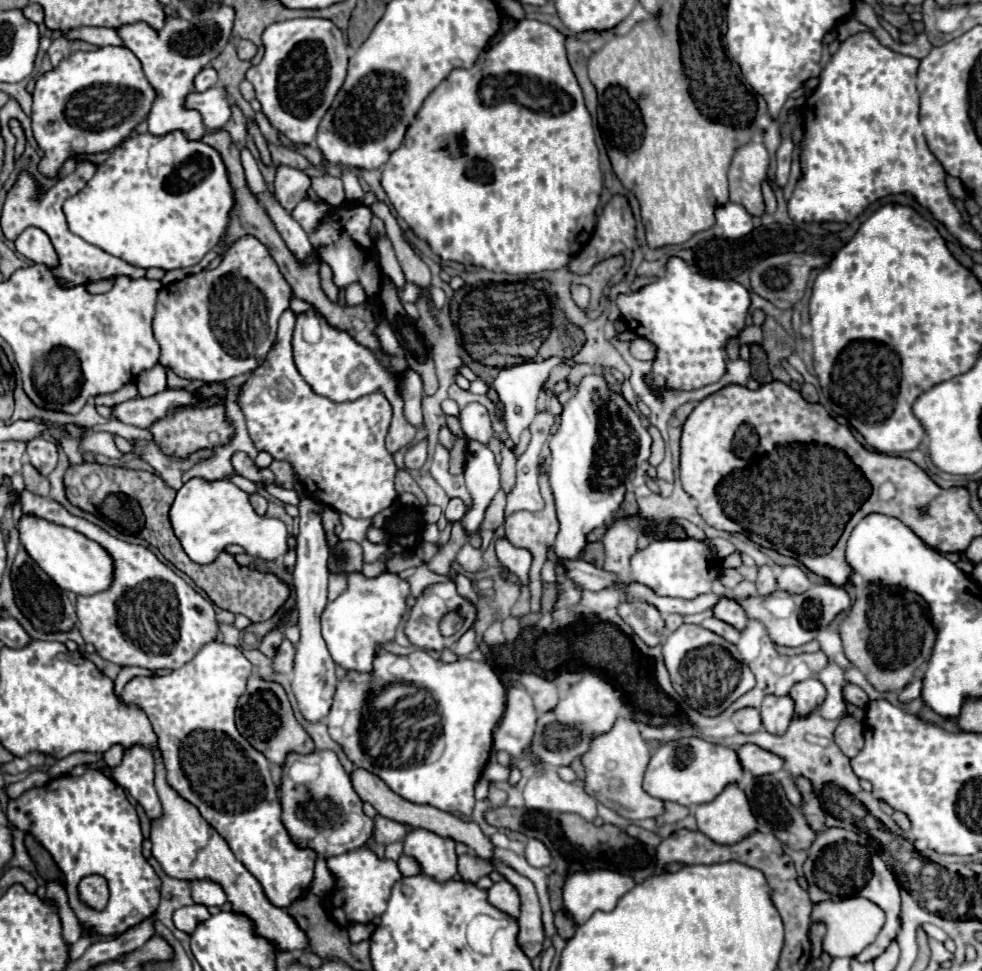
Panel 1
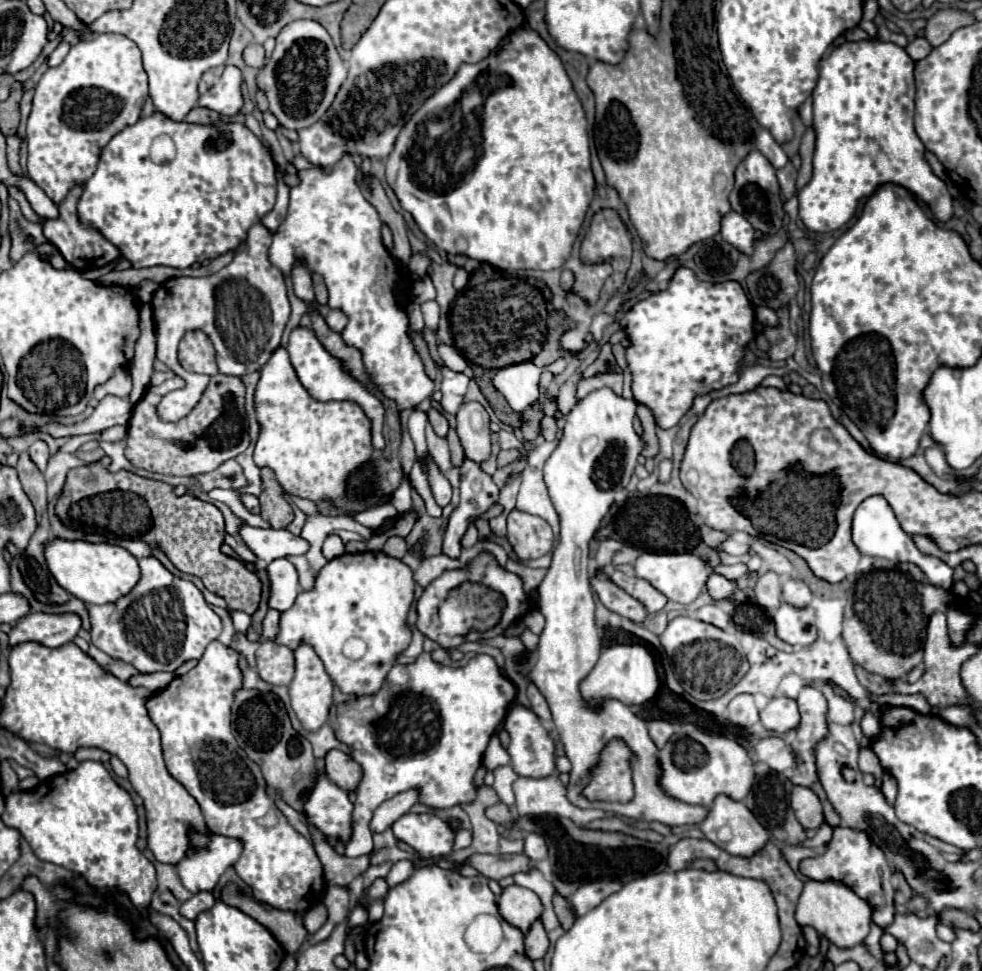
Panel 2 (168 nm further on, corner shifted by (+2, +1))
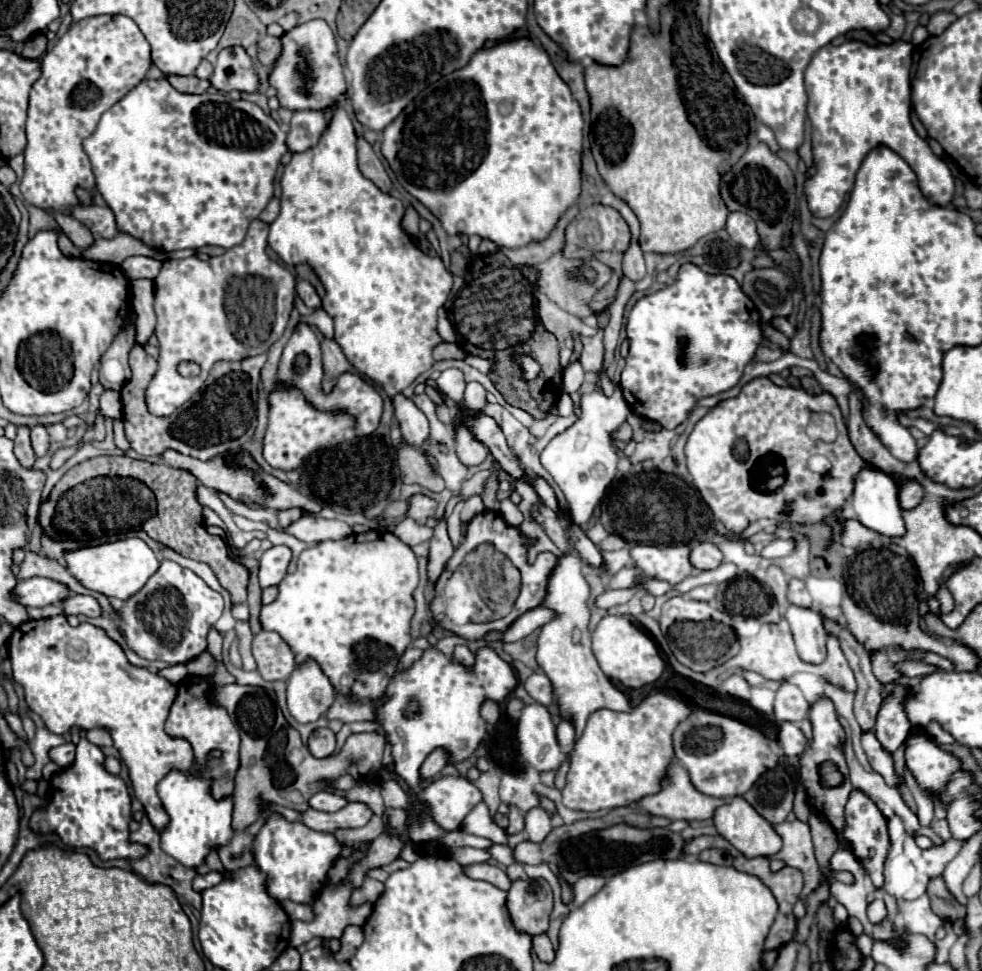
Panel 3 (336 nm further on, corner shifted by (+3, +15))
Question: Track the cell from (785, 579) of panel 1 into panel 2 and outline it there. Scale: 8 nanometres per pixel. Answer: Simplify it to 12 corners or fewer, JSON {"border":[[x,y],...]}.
{"border":[[798,579],[784,581],[784,603],[808,607],[812,601],[808,585]]}

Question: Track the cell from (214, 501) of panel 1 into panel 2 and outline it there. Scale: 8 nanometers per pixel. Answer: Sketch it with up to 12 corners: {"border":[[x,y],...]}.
{"border":[[240,529],[248,549],[262,561],[304,555],[310,547],[288,529]]}

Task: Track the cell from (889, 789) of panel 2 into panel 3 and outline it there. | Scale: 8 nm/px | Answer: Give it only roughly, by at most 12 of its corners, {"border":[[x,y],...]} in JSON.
{"border":[[899,687],[879,709],[875,737],[895,753],[909,735],[903,709],[907,687]]}

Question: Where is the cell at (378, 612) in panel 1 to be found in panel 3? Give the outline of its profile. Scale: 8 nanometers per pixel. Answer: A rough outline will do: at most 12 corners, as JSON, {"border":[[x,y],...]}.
{"border":[[323,541],[263,605],[297,665],[383,697],[411,641],[417,557]]}

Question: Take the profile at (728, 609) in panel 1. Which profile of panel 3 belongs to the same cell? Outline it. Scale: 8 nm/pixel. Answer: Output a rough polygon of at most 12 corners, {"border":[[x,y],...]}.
{"border":[[705,541],[693,547],[697,569],[715,569],[723,563],[717,545]]}

